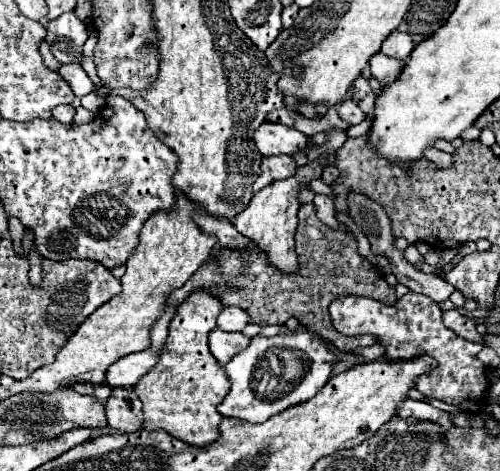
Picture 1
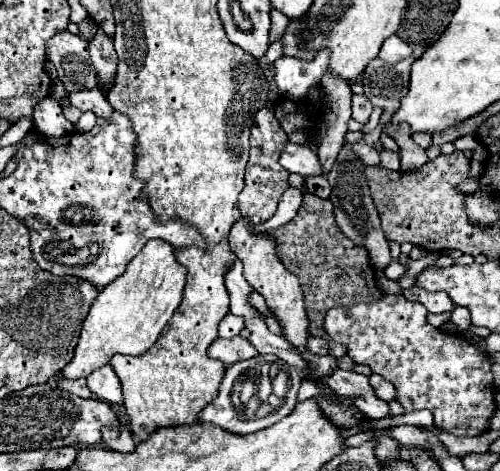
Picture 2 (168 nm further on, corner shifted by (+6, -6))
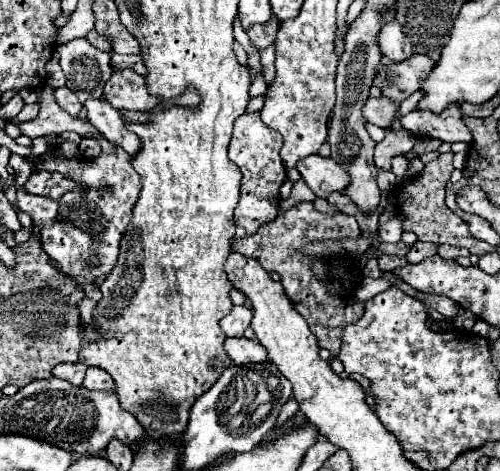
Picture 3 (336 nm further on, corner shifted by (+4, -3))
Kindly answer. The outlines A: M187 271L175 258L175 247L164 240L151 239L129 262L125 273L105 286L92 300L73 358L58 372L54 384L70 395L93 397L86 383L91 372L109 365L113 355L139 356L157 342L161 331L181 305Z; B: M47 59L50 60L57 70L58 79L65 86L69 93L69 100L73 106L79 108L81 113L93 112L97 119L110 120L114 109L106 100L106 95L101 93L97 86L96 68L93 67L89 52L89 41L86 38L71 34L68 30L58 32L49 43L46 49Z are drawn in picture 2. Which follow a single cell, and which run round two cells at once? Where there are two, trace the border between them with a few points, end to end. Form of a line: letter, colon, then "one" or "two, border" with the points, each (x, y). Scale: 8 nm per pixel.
A: two, border (57, 377), (61, 376), (71, 379), (81, 376), (85, 377)
B: two, border (96, 86), (91, 89), (73, 91), (69, 95)

